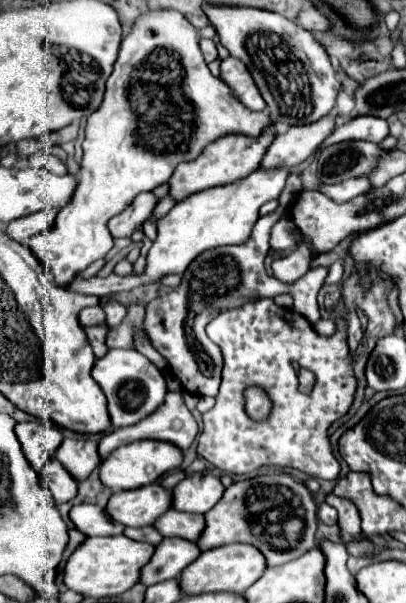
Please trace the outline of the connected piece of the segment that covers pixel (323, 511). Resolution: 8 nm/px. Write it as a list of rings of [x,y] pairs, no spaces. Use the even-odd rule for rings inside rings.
[[[327,502],[319,506],[317,516],[319,516],[321,522],[325,522],[325,524],[329,524],[329,526],[331,526],[331,524],[337,524],[337,510],[335,510],[333,506],[329,506]]]

